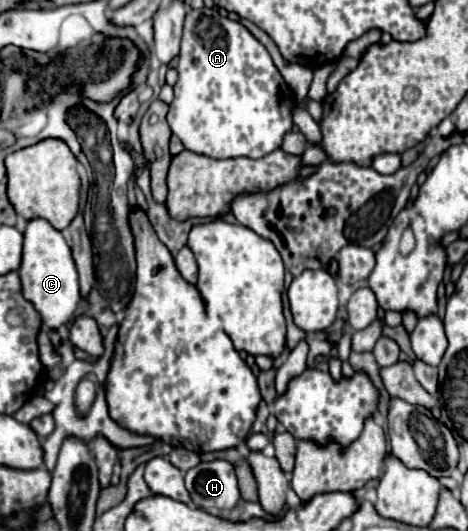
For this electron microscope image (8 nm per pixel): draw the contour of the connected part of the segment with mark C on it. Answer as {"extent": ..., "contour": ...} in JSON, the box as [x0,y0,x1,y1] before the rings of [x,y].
{"extent":[19,218,81,328],"contour":[[[33,218],[27,220],[25,228],[25,244],[23,244],[23,262],[19,268],[23,296],[35,306],[41,314],[43,324],[49,328],[59,328],[69,322],[81,302],[79,282],[75,262],[71,258],[71,248],[65,242],[63,234],[55,230],[47,220]]]}

